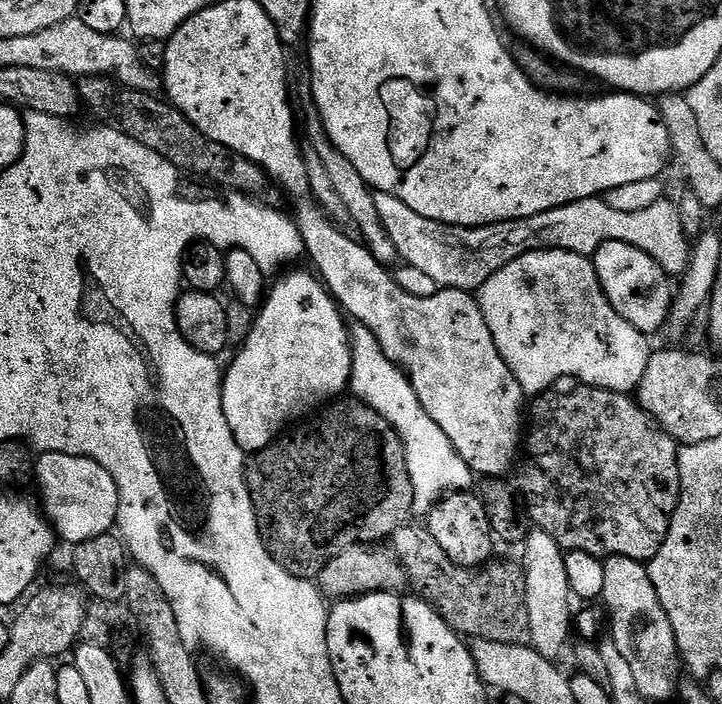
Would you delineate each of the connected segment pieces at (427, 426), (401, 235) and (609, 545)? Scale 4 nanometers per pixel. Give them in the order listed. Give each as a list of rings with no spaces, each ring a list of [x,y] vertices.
[[[353,327],[352,338],[352,383],[350,392],[357,400],[363,400],[402,438],[406,450],[406,462],[410,466],[410,482],[414,486],[414,509],[417,513],[427,514],[440,503],[445,494],[466,492],[473,486],[474,473],[463,458],[454,450],[454,446],[442,432],[442,426],[434,422],[424,409],[414,386],[401,368],[396,367],[390,358],[378,346],[378,338],[369,328]]]
[[[376,192],[375,198],[382,226],[386,234],[390,234],[399,259],[405,260],[426,279],[440,284],[436,286],[441,289],[479,290],[490,277],[498,274],[498,270],[528,252],[566,250],[592,258],[602,245],[611,240],[638,246],[638,250],[650,254],[650,258],[658,261],[673,278],[686,272],[692,258],[693,245],[683,228],[680,209],[668,198],[646,210],[638,210],[638,214],[622,214],[622,210],[612,209],[603,198],[579,200],[510,224],[488,224],[485,228],[455,228],[453,224],[422,218],[422,214],[410,210],[406,202],[385,192]]]
[[[576,386],[573,392],[549,390],[533,399],[530,404],[530,427],[526,432],[526,452],[524,469],[520,472],[518,483],[524,500],[528,503],[528,519],[539,531],[548,532],[568,552],[585,552],[601,558],[625,556],[641,562],[651,562],[662,550],[672,525],[672,515],[680,504],[680,448],[674,437],[652,417],[639,399],[627,392],[611,392],[605,388]]]

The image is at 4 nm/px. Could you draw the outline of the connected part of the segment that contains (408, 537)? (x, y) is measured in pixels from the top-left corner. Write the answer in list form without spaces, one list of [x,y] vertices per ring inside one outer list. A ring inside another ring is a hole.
[[[405,526],[398,529],[390,538],[390,548],[403,562],[415,595],[428,601],[432,609],[455,632],[459,632],[461,637],[471,638],[472,640],[489,640],[495,644],[523,644],[529,639],[526,582],[524,581],[524,569],[519,563],[496,564],[497,562],[489,562],[479,570],[463,568],[454,562],[450,562],[450,558],[446,558],[442,546],[438,546],[434,534],[430,534],[427,527],[412,527]]]

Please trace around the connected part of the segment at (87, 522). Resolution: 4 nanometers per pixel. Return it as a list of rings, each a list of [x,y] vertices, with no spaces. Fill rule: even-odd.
[[[46,452],[37,459],[35,479],[38,484],[40,480],[40,492],[44,495],[42,511],[57,537],[63,543],[65,540],[68,546],[109,535],[117,527],[120,491],[111,474],[98,462],[81,456]]]

